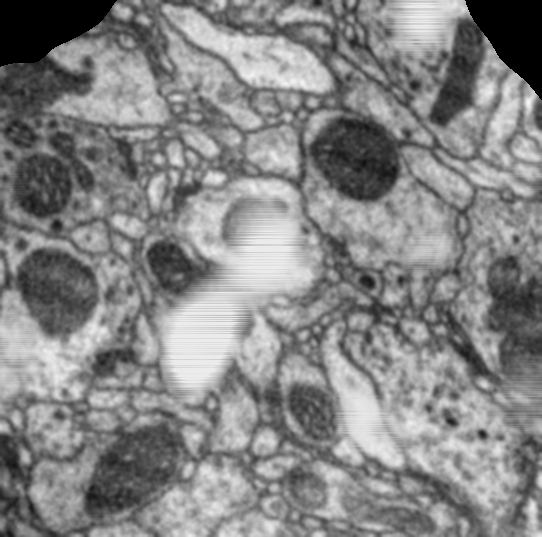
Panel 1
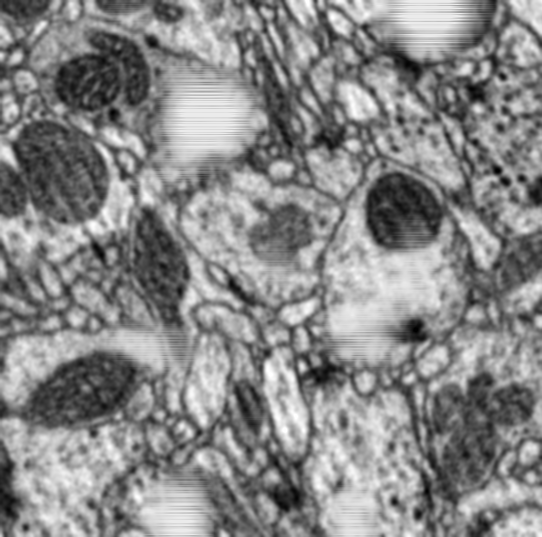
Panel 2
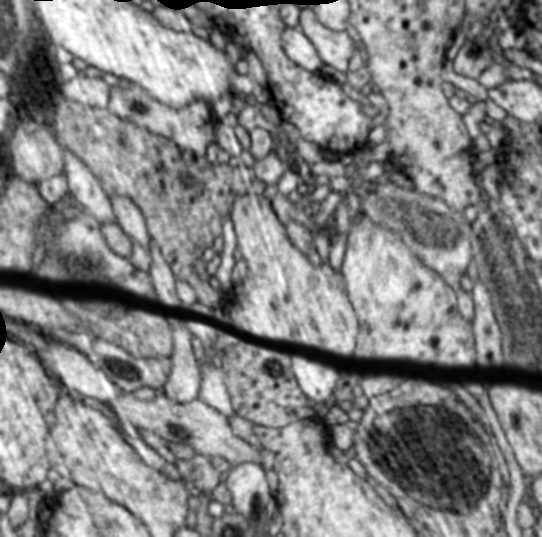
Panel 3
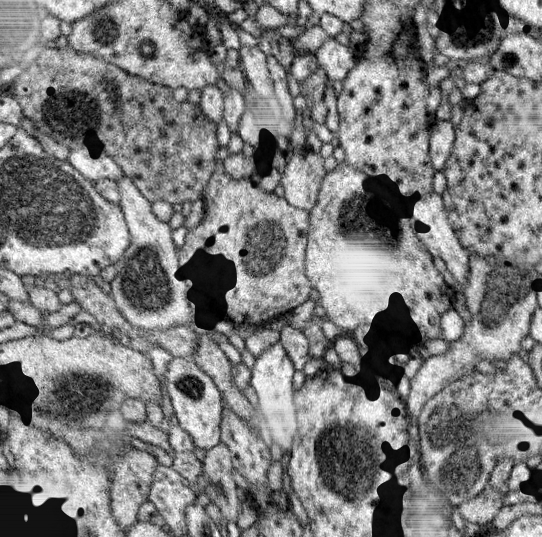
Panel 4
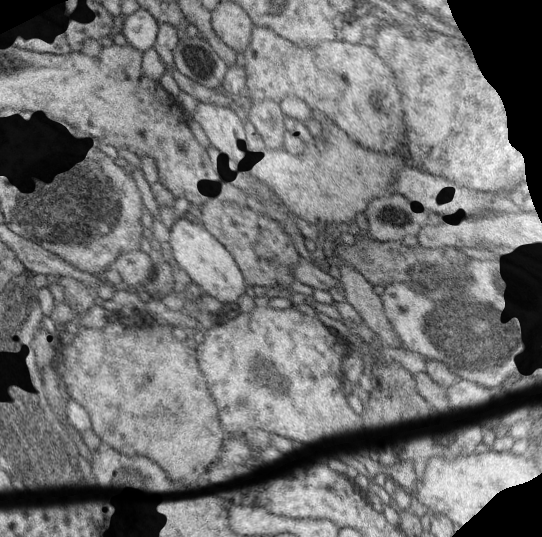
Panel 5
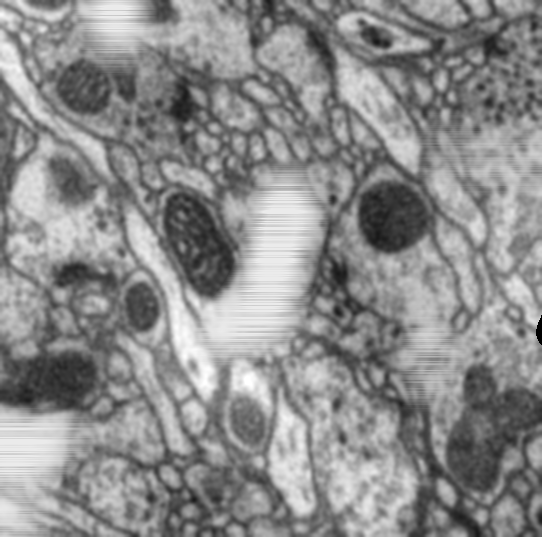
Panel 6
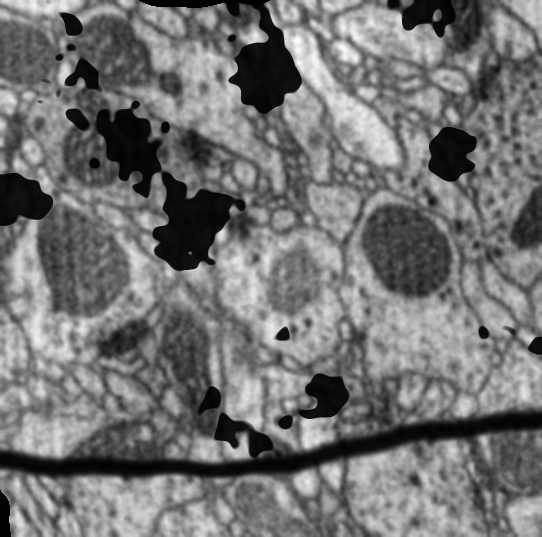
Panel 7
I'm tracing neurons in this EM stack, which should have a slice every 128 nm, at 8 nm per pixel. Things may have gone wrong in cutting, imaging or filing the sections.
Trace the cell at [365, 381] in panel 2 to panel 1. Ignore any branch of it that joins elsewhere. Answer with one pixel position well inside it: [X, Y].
[423, 281]

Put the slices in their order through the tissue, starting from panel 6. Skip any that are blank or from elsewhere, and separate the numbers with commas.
6, 1, 7, 2, 4, 5, 3

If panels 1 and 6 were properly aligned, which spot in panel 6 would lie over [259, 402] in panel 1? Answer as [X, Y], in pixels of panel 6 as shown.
[198, 377]

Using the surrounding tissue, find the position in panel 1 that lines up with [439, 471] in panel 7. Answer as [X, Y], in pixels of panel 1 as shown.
[467, 405]

